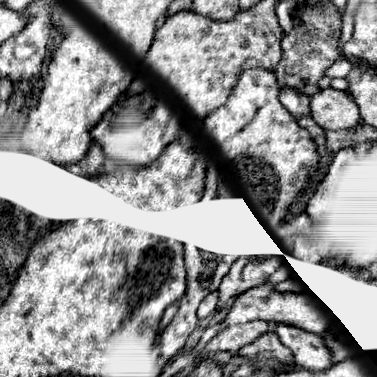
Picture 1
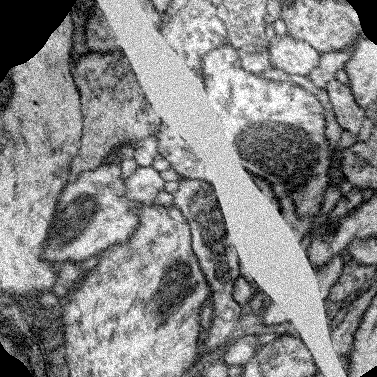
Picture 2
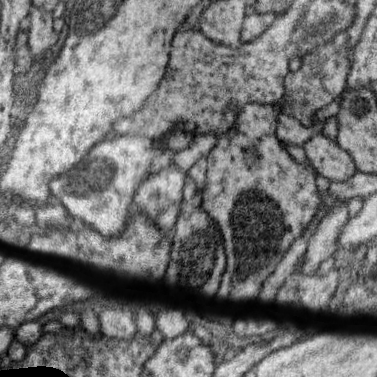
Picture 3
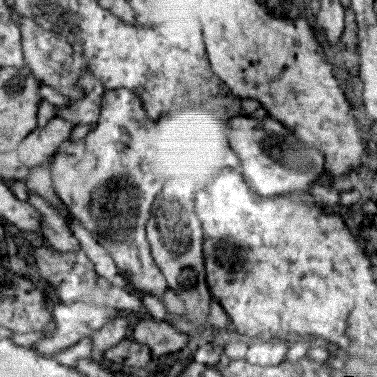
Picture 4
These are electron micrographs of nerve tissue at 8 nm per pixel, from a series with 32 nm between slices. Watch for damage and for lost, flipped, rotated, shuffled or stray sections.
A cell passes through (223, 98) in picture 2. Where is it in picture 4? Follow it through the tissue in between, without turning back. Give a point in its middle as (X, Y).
(107, 180)

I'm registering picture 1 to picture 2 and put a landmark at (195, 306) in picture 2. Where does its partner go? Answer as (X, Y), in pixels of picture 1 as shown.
(164, 305)

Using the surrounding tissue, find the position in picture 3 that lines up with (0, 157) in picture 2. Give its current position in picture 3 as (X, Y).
(59, 77)

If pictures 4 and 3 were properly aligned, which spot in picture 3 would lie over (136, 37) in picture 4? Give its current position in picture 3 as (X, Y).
(237, 53)

